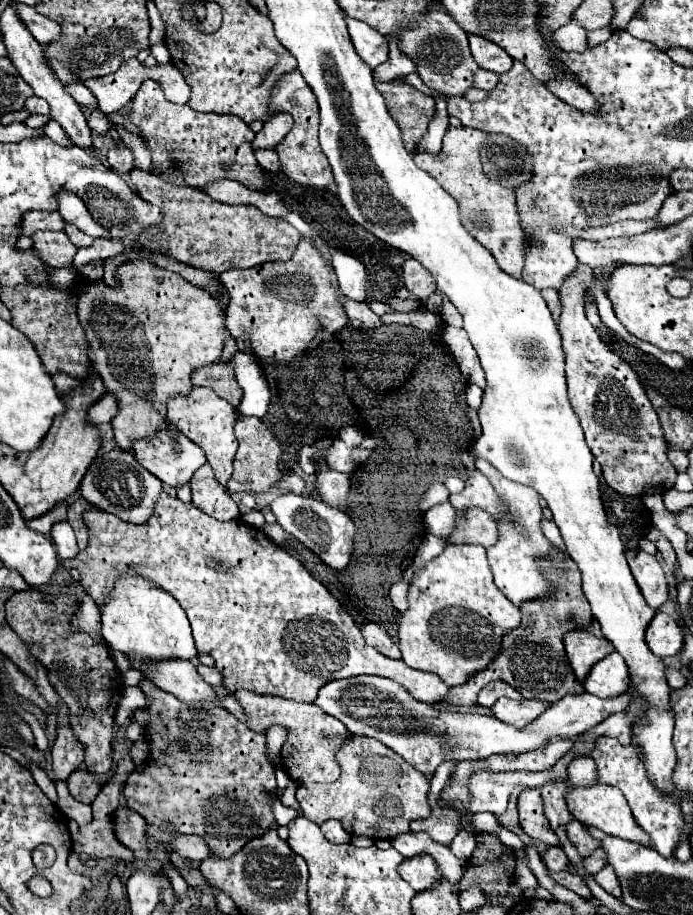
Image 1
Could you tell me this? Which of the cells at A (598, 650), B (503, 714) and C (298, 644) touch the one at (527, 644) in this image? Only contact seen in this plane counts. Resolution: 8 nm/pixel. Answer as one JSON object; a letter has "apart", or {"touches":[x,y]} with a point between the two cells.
{"A":{"touches":[567,656]},"B":{"touches":[537,699]},"C":{"touches":[442,699]}}

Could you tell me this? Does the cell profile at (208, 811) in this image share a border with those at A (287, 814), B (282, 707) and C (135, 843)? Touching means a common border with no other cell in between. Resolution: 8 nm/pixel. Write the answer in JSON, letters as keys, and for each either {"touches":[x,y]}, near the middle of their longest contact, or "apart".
{"A":{"touches":[272,811]},"B":{"touches":[253,730]},"C":{"touches":[137,814]}}

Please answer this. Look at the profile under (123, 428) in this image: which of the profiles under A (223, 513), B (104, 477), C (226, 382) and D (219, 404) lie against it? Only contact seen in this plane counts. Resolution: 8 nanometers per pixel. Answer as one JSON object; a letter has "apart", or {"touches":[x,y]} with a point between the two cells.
{"A":"apart","B":{"touches":[124,450]},"C":{"touches":[197,368]},"D":{"touches":[174,395]}}

